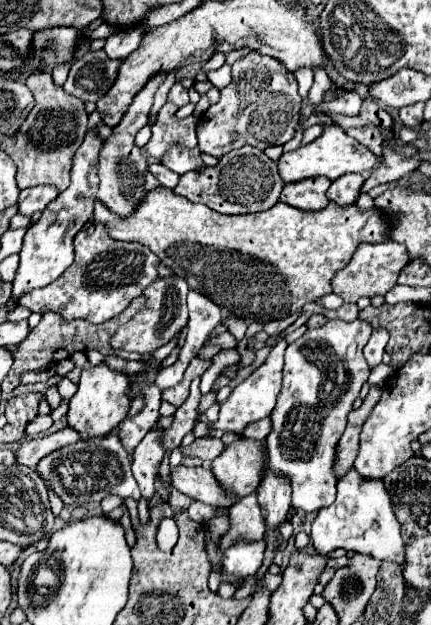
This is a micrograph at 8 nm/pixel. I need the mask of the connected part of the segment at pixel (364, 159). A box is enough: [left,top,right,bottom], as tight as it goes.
[278,126,376,184]

